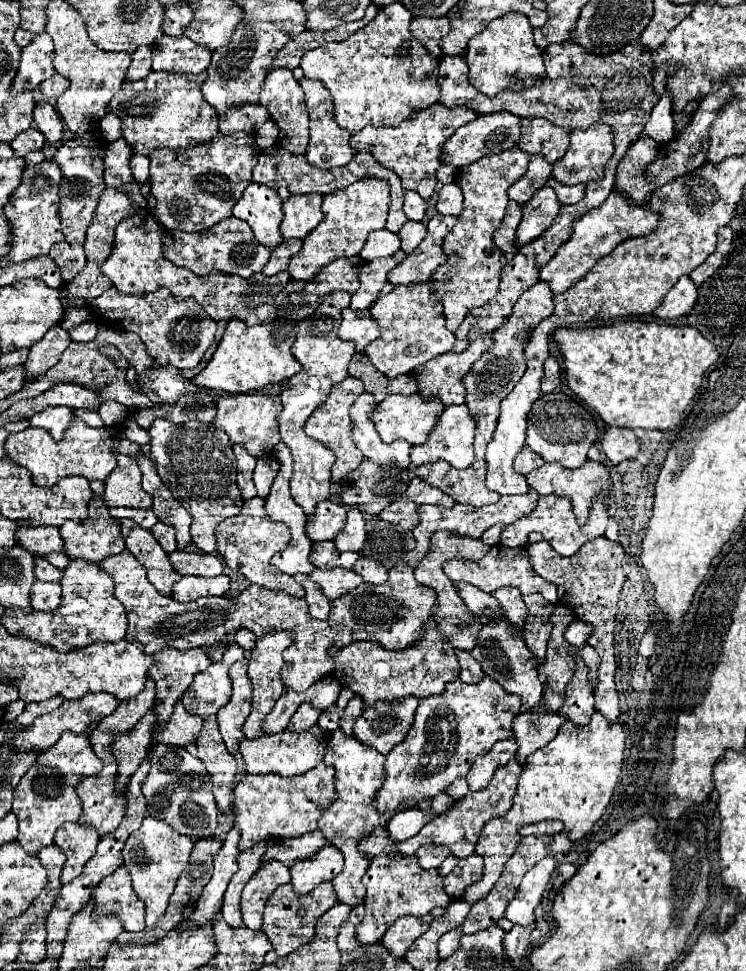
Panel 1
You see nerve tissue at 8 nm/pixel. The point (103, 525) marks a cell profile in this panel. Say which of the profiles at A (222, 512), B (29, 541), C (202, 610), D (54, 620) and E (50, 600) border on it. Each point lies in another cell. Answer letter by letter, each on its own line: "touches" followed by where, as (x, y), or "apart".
A: apart
B: touches (62, 539)
C: touches (110, 556)
D: touches (85, 559)
E: apart

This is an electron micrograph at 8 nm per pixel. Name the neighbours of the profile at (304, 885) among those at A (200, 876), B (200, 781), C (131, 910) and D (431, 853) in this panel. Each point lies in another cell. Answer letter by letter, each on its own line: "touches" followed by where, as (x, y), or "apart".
A: apart
B: apart
C: apart
D: apart

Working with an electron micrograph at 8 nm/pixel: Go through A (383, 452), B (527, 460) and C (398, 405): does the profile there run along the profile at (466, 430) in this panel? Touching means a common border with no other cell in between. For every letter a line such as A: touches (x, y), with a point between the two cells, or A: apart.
A: touches (410, 457)
B: apart
C: touches (431, 430)

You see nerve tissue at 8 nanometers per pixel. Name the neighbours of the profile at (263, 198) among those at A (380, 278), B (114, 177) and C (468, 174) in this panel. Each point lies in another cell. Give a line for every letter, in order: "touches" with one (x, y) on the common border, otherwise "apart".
A: apart
B: apart
C: apart

